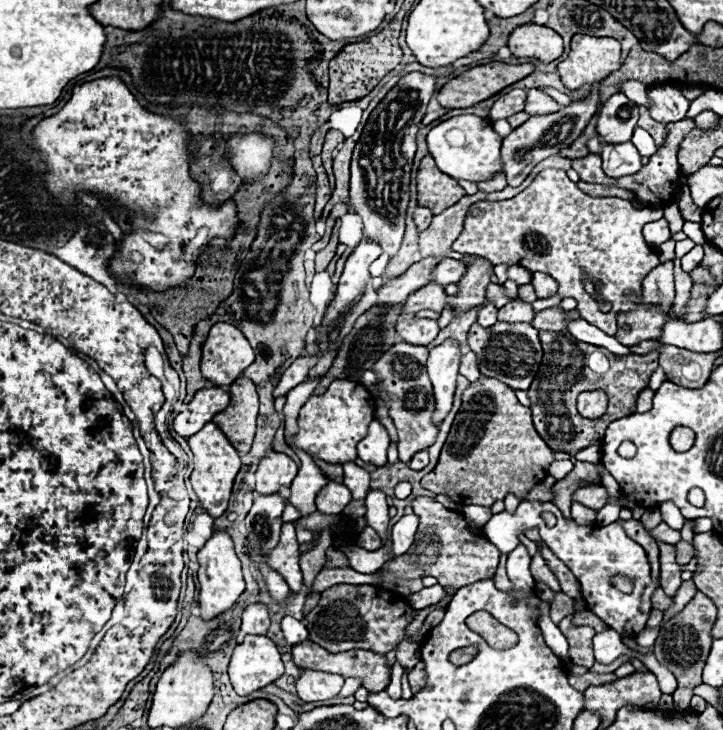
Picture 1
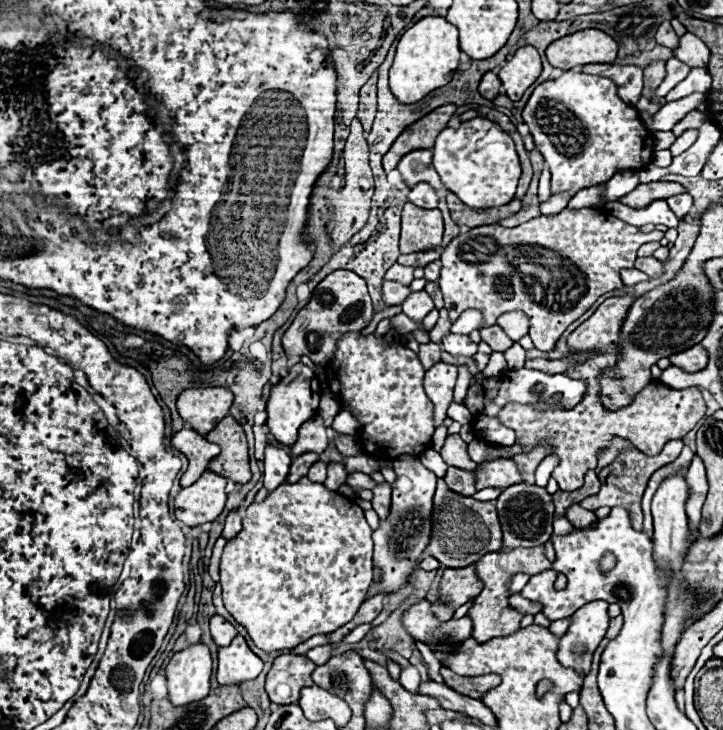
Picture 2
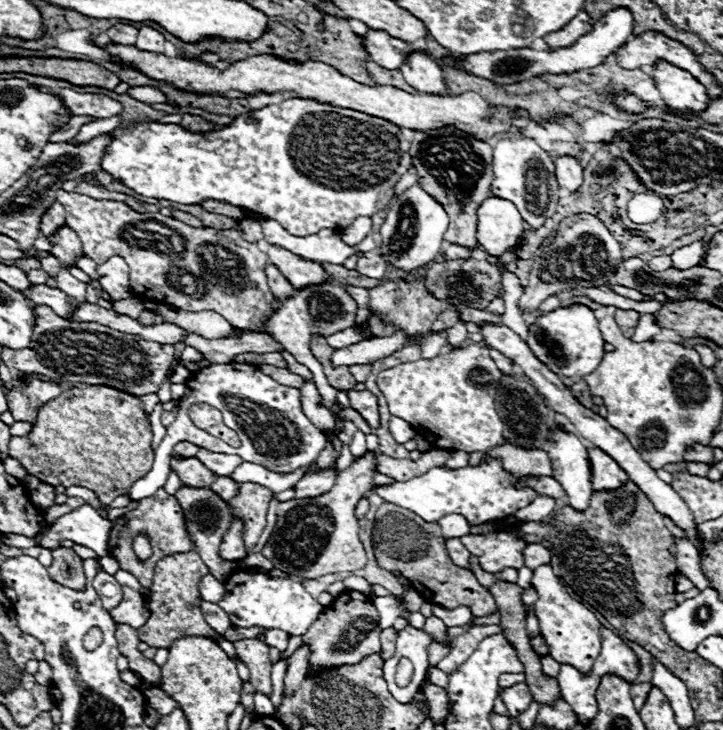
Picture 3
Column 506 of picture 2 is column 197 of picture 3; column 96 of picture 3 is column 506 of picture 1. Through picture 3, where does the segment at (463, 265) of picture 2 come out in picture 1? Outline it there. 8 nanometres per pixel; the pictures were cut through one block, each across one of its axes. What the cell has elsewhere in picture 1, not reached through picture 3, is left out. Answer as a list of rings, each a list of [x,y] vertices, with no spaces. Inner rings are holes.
[[[542,170],[532,184],[520,192],[518,196],[502,202],[478,202],[468,210],[468,216],[464,220],[464,230],[460,238],[452,244],[454,252],[460,254],[472,254],[482,256],[490,260],[492,264],[518,264],[530,272],[544,272],[550,274],[554,280],[558,280],[558,294],[560,298],[574,298],[578,302],[576,310],[580,316],[590,322],[592,326],[600,328],[608,336],[616,334],[616,316],[620,312],[630,312],[640,304],[642,296],[642,282],[644,278],[660,264],[658,254],[644,242],[642,228],[648,222],[660,220],[662,208],[644,208],[636,210],[630,200],[622,198],[592,198],[584,194],[568,176],[564,170]],[[592,280],[598,294],[604,296],[606,304],[612,304],[610,312],[600,310],[600,302],[596,302],[586,290],[584,282]]]

